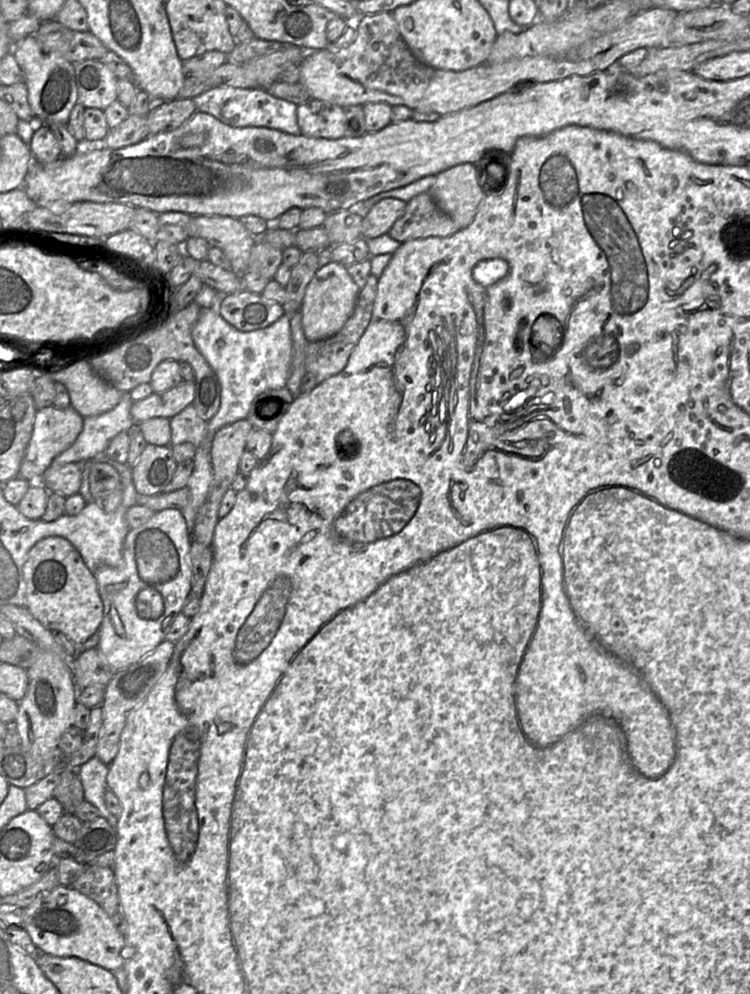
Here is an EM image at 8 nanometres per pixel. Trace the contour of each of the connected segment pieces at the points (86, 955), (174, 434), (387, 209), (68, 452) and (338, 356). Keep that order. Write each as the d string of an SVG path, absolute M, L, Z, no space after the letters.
M62 885L40 893L24 909L24 929L39 953L76 957L110 972L123 968L126 956L134 952L132 947L126 947L124 934L116 929L99 904L79 891Z
M188 405L170 419L171 446L190 442L198 447L207 434L207 424L198 415L194 405Z
M385 198L372 206L363 216L362 237L371 239L387 234L405 212L405 201Z
M124 392L120 402L112 410L85 417L83 429L75 442L56 456L50 466L83 463L96 456L105 455L110 440L121 431L127 431L135 423L130 413L133 403L130 393Z
M370 274L365 286L359 291L352 315L337 334L325 340L308 342L305 355L306 373L312 373L319 383L338 374L345 368L351 352L371 320L374 301L377 295L377 284L378 278Z

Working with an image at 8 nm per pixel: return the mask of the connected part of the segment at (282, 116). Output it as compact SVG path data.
M227 85L215 86L193 98L196 109L208 113L232 127L266 127L291 135L300 135L296 104L276 98L263 88L237 88Z

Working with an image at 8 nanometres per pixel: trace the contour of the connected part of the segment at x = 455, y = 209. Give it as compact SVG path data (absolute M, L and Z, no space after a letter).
M472 163L459 164L437 174L428 193L438 208L450 216L460 230L473 222L485 197Z

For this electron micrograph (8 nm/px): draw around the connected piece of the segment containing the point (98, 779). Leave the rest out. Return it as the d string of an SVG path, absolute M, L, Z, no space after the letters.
M93 757L78 769L78 776L84 789L84 801L93 804L108 823L116 829L118 818L107 808L105 792L108 790L107 775L109 765L103 763L98 757Z

